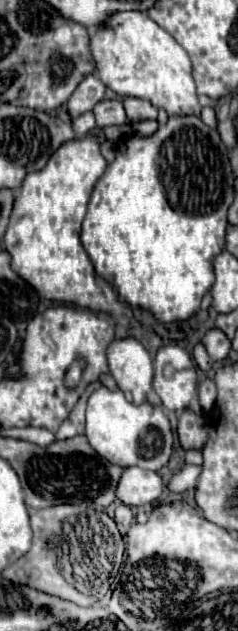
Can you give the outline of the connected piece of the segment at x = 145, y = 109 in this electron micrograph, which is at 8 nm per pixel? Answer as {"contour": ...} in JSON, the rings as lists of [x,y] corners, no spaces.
{"contour":[[[126,97],[124,99],[124,109],[126,109],[126,117],[130,119],[132,125],[146,121],[146,119],[154,119],[158,115],[158,111],[144,99],[136,99],[136,97]]]}

